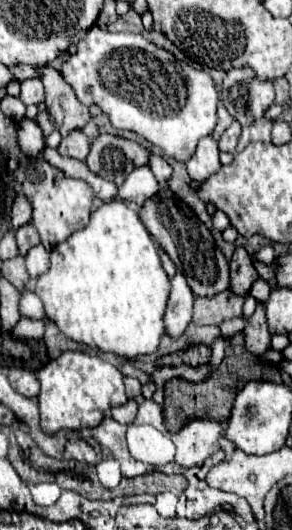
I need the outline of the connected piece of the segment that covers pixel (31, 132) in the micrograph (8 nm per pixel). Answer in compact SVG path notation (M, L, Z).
M23 118L17 126L17 134L19 134L19 146L27 158L37 158L45 148L45 136L35 120Z

